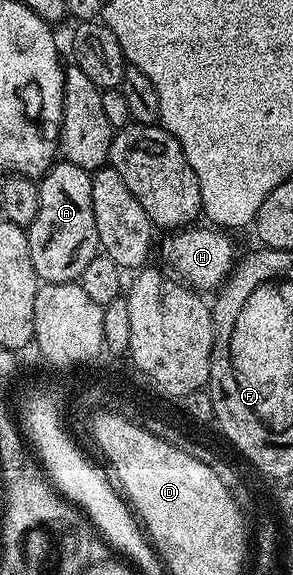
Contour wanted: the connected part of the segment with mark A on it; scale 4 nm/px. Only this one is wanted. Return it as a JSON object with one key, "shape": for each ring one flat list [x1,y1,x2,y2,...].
{"shape":[[58,159,42,174,38,190,40,211,36,211,36,219,28,226,26,235,32,255,32,267,39,282,77,282,84,267,88,267,88,263,92,263,92,259,100,253,96,215,92,205,91,174,65,159]]}

